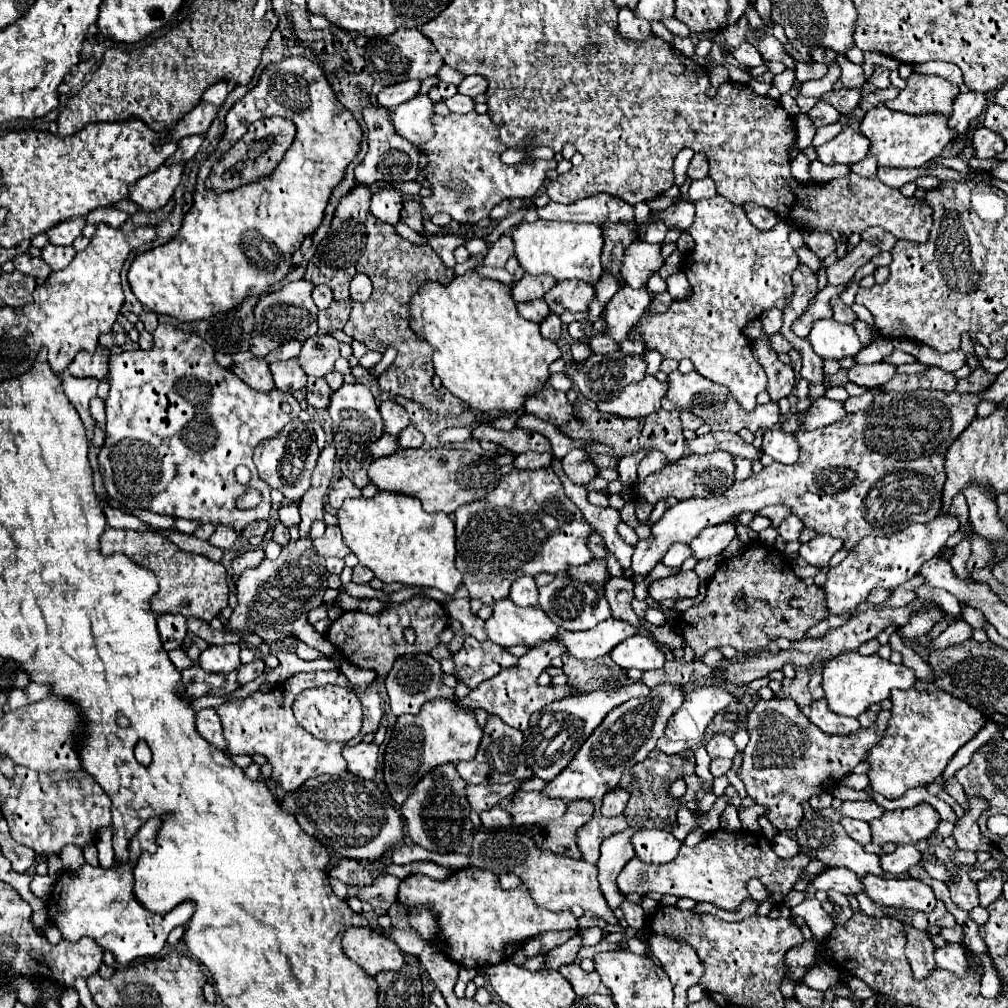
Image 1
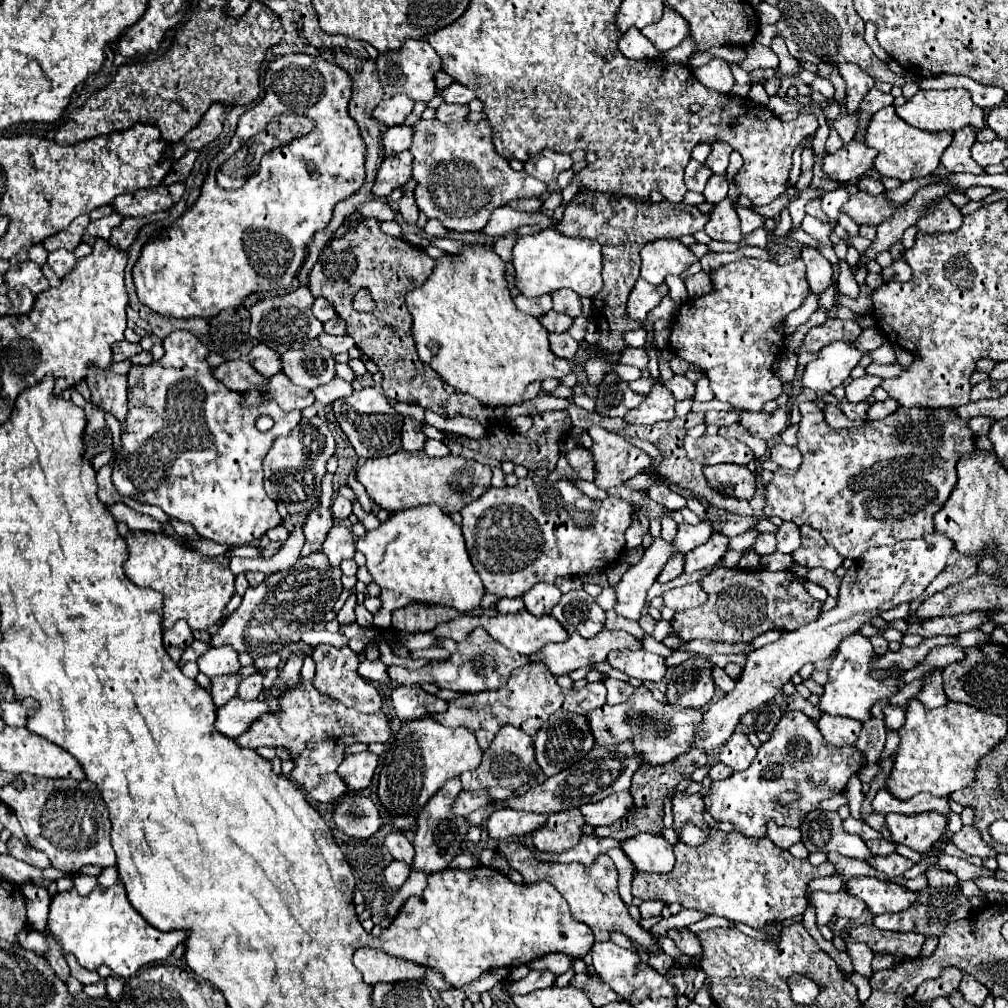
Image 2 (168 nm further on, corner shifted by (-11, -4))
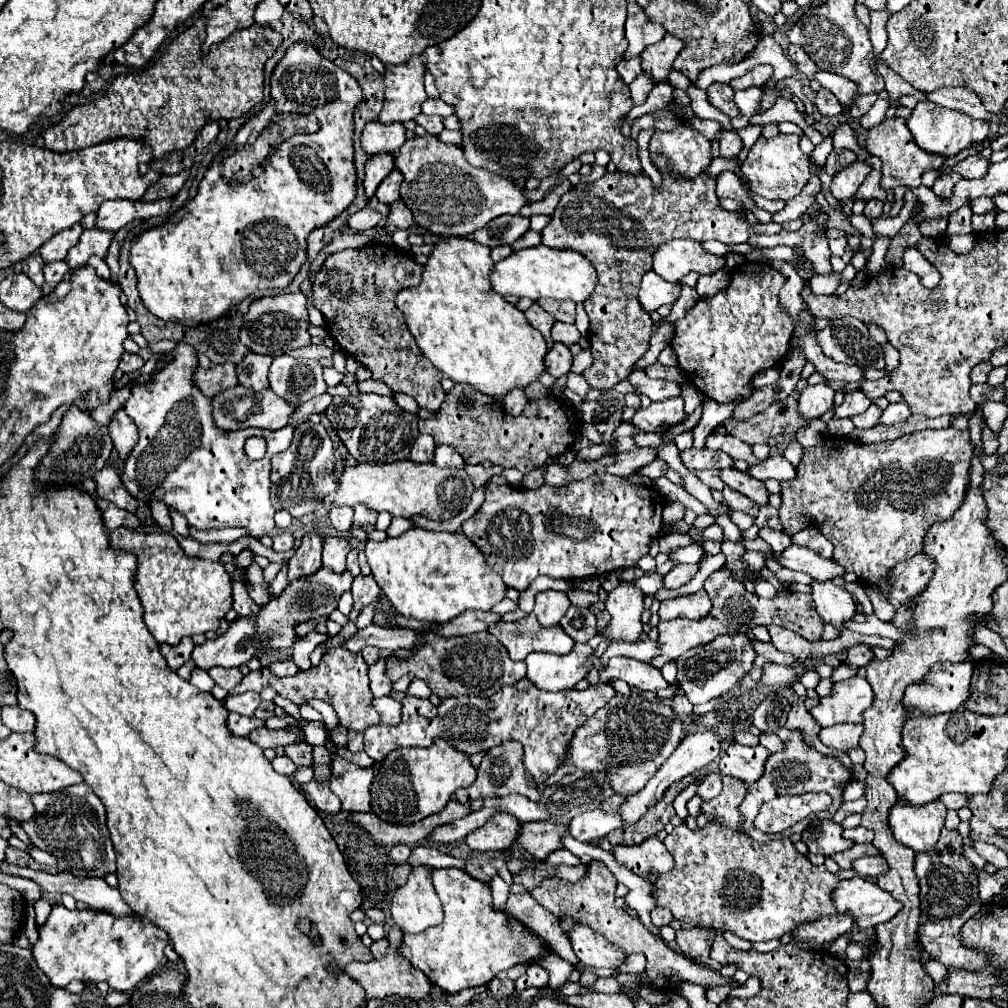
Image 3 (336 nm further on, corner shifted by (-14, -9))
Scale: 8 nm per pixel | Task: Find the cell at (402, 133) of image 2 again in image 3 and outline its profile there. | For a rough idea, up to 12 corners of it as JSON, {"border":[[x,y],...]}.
{"border":[[377,155],[365,163],[363,181],[367,199],[381,179],[393,171],[393,155]]}

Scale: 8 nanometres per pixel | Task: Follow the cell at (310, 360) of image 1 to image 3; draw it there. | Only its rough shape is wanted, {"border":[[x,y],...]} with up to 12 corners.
{"border":[[279,355],[269,389],[289,405],[325,393],[315,359]]}

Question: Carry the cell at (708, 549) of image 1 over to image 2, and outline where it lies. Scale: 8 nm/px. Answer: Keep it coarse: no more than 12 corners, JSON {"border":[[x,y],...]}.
{"border":[[720,532],[688,552],[684,572],[714,566],[726,554],[728,536]]}

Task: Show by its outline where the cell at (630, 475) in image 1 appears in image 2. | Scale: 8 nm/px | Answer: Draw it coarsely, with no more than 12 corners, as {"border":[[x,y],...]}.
{"border":[[652,490],[646,494],[654,502],[682,510],[686,498],[672,490]]}

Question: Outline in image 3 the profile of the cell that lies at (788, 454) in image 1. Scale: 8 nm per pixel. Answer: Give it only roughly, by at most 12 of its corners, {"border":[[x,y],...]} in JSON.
{"border":[[783,455],[751,465],[747,473],[759,481],[789,481],[795,467]]}

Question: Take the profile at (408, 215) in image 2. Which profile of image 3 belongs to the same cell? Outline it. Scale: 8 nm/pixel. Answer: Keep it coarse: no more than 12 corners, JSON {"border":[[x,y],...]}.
{"border":[[399,199],[389,205],[387,223],[397,229],[413,225],[411,213]]}

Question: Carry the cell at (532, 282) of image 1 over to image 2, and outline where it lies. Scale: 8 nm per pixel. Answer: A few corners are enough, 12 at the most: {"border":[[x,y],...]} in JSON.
{"border":[[550,294],[514,298],[514,304],[524,314],[538,316],[552,308]]}

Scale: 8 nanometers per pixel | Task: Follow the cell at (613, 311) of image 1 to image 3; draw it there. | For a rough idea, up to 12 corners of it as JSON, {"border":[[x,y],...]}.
{"border":[[655,271],[641,279],[639,301],[647,313],[675,303],[681,283],[669,283]]}

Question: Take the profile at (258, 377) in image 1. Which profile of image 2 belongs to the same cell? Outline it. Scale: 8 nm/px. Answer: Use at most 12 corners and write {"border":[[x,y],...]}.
{"border":[[230,360],[214,368],[232,390],[266,390],[250,362]]}

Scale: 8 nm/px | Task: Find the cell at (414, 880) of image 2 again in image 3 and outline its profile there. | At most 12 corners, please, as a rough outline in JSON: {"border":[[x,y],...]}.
{"border":[[390,928],[381,959],[349,963],[345,973],[365,1001],[389,995],[425,999],[431,981],[401,953],[403,933]]}

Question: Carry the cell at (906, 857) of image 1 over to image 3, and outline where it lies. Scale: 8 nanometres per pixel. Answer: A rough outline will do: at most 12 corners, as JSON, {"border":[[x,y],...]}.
{"border":[[861,857],[851,863],[859,877],[875,877],[887,871],[877,857]]}

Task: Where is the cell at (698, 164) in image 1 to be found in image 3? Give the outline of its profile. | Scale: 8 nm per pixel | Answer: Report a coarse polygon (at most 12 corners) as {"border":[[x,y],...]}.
{"border":[[721,129],[723,157],[737,157],[743,147],[735,131]]}

